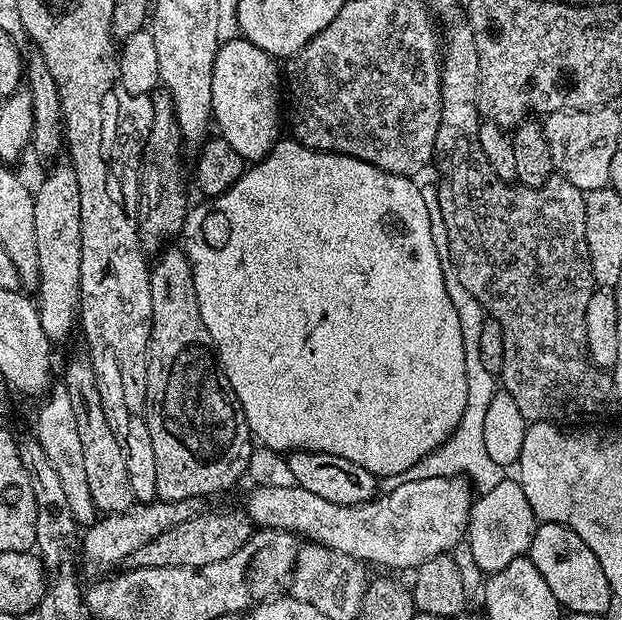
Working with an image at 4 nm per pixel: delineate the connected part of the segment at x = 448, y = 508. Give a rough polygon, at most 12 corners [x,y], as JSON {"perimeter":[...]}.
{"perimeter":[[464,476],[355,506],[253,486],[254,527],[412,571],[462,545]]}

